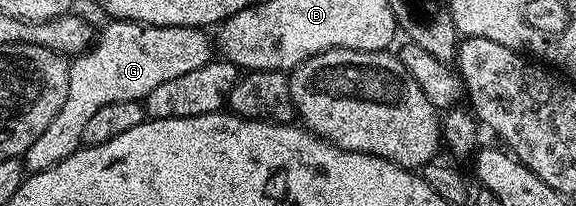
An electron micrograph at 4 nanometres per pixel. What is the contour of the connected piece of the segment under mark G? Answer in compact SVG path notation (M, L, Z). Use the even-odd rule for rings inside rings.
M115 20L109 21L103 32L97 33L96 39L91 43L85 52L73 57L70 60L70 77L68 78L68 98L64 102L64 106L60 106L60 114L56 114L56 118L52 118L52 123L48 126L48 130L44 130L44 134L40 134L40 138L36 138L36 142L32 142L32 146L26 152L24 164L30 172L39 172L45 168L56 166L56 162L60 162L64 158L68 158L72 153L80 147L83 147L82 135L84 134L84 126L90 119L92 114L96 114L96 110L100 110L100 106L108 106L108 102L128 102L136 100L145 101L148 94L152 94L152 90L156 90L156 86L160 86L160 82L169 82L171 78L180 78L180 74L188 74L188 70L200 70L200 66L209 64L216 56L216 44L212 39L209 31L200 28L185 28L184 26L156 26L155 24L139 24L137 20Z

